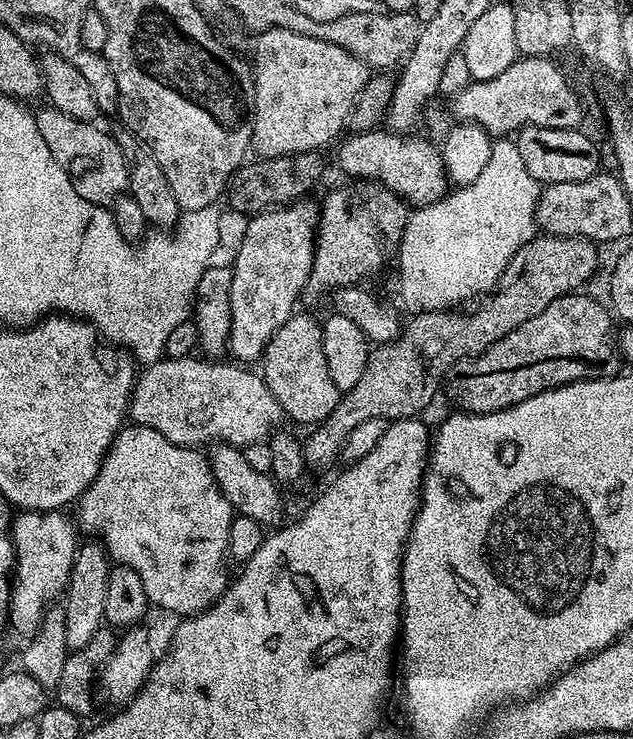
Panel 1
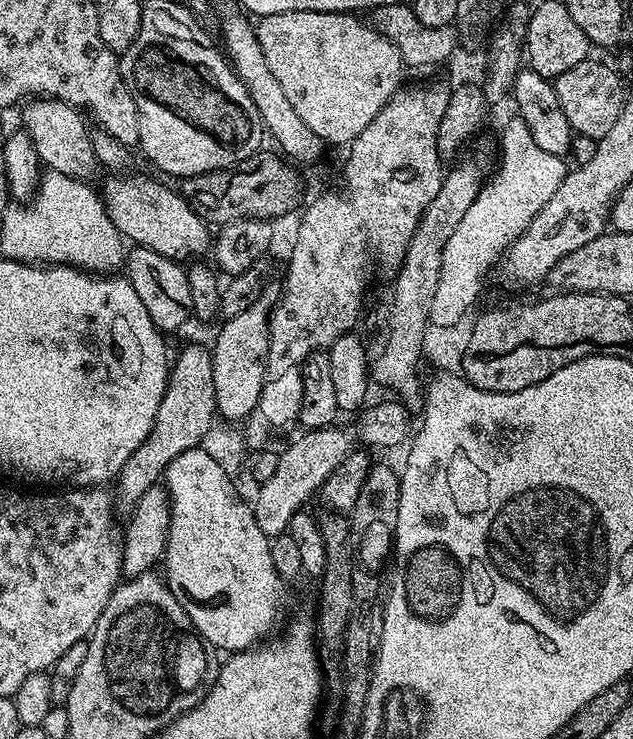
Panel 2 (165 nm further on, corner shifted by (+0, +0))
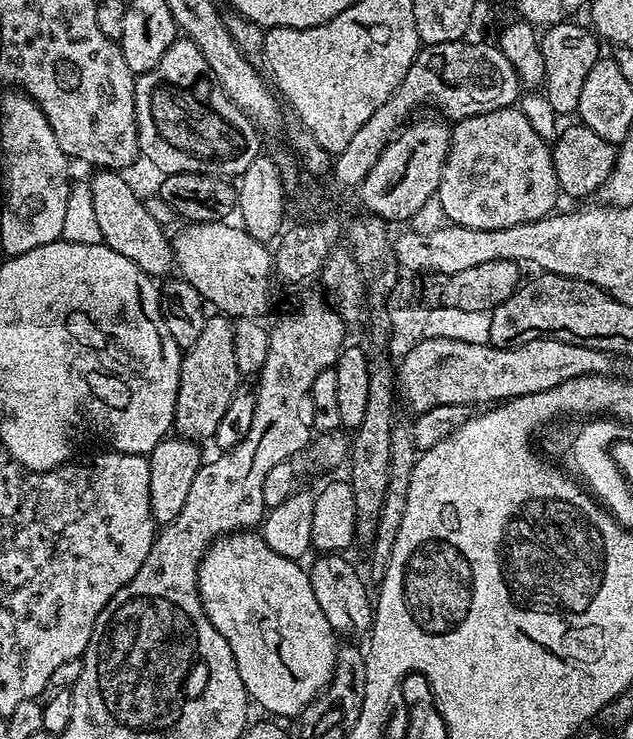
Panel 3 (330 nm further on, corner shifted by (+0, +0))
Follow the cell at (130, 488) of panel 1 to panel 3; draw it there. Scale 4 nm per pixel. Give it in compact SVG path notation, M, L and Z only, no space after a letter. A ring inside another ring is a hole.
M246 530L240 533L232 533L228 537L221 537L220 540L211 545L200 563L197 587L200 589L200 601L204 606L204 613L210 618L214 630L218 630L218 634L222 634L222 638L226 638L226 646L230 646L230 654L234 654L234 662L238 662L238 674L242 674L242 686L246 686L249 697L255 703L257 700L266 711L273 712L273 714L268 714L276 718L299 716L303 708L307 704L311 704L312 699L319 696L328 687L332 680L332 674L336 670L338 636L337 633L333 632L330 622L326 622L326 614L322 614L322 606L318 606L318 598L314 598L314 586L310 586L310 578L305 565L302 565L303 563L290 558L282 558L282 554L274 554L274 550L270 550L270 546L266 546L266 542L256 530Z

